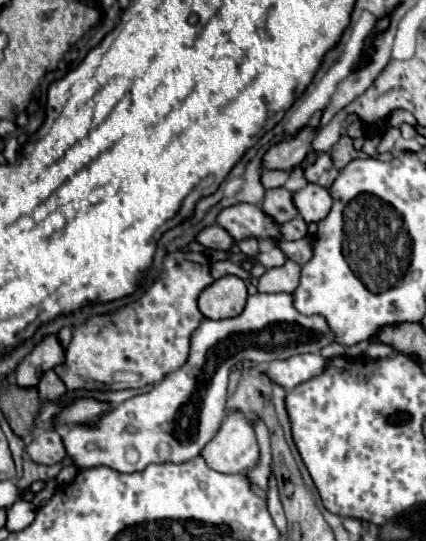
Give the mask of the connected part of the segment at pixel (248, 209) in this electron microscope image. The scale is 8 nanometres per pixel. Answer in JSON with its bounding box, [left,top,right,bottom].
[218,204,280,242]

